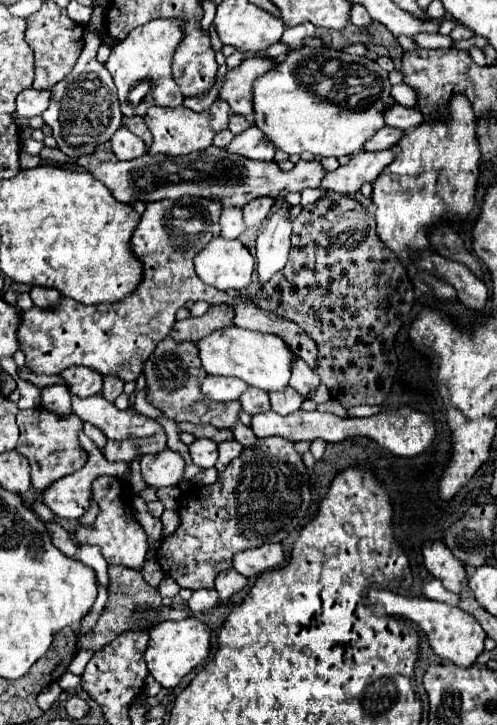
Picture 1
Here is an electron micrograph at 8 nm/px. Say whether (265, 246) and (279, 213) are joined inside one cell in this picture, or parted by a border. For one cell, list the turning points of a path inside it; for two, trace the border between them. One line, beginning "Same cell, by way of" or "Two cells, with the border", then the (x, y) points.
Same cell, by way of (265, 245)

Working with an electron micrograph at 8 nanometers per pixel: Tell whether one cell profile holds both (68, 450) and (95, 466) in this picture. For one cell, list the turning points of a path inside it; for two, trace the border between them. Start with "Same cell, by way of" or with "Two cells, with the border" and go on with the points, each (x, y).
Two cells, with the border (42, 492), (52, 483), (73, 472), (79, 471), (86, 464), (88, 454), (81, 447), (78, 437), (78, 433), (83, 430)

